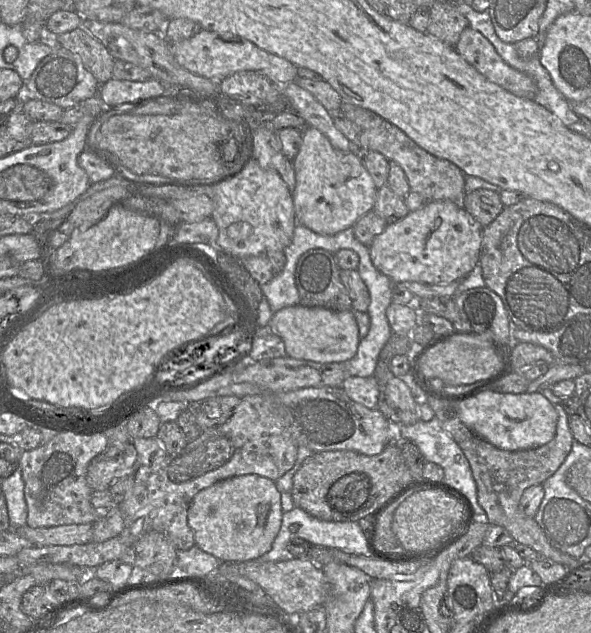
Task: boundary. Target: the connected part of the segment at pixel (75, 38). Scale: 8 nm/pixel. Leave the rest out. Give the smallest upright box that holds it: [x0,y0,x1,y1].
[58,28,115,85]

